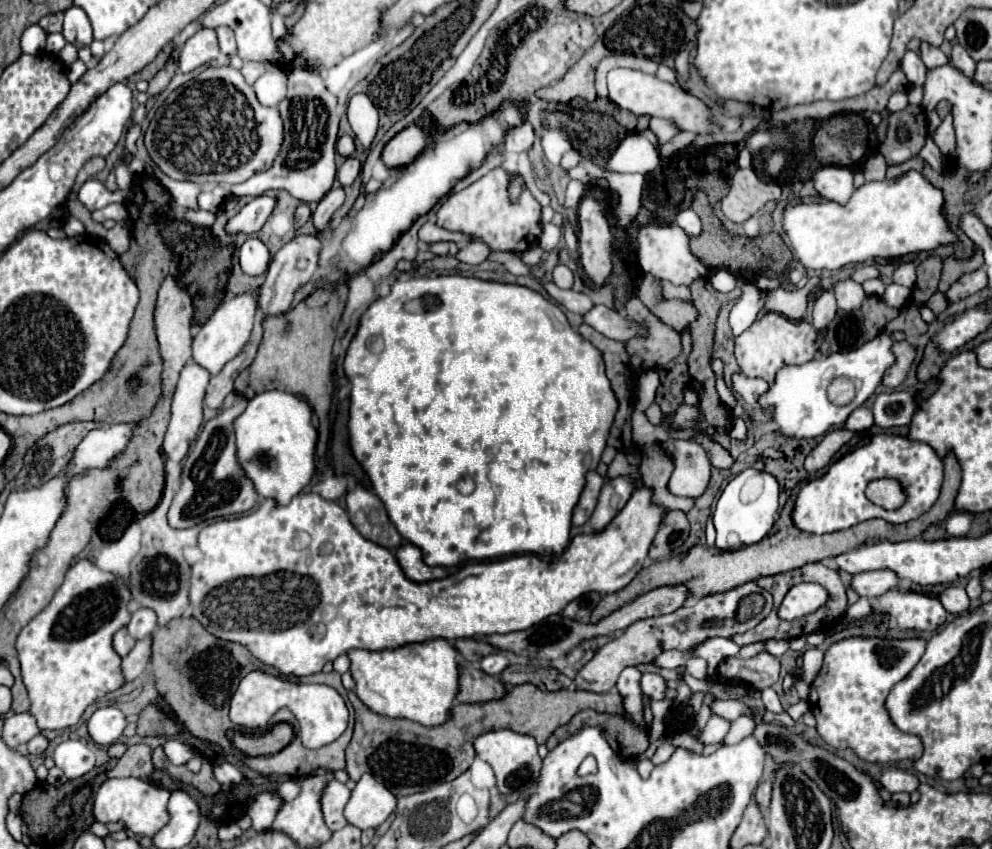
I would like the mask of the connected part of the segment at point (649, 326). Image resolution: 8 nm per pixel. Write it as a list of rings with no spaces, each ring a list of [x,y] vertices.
[[[636,296],[626,302],[626,316],[646,328],[646,336],[630,338],[624,344],[634,370],[646,372],[652,366],[664,366],[680,354],[680,332],[672,332],[672,328],[660,324]]]

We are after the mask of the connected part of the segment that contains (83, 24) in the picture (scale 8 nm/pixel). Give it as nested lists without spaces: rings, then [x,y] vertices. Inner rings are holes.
[[[72,6],[64,12],[64,30],[62,30],[66,42],[74,44],[78,50],[84,46],[90,46],[94,36],[92,36],[92,26],[84,10]]]

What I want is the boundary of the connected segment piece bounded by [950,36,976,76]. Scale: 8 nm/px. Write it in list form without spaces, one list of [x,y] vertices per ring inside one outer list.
[[[954,36],[950,38],[954,42],[954,48],[952,48],[952,56],[950,56],[950,64],[954,68],[958,68],[964,76],[974,76],[974,70],[976,70],[976,62],[968,56],[968,52],[964,52],[964,48],[960,48],[960,44],[956,44]]]

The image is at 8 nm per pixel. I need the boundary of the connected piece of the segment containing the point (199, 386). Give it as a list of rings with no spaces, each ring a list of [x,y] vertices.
[[[196,362],[186,364],[180,372],[180,380],[178,380],[178,386],[172,398],[171,418],[162,444],[163,453],[172,456],[172,460],[176,462],[184,460],[184,456],[190,450],[190,444],[198,436],[198,430],[202,426],[202,408],[204,408],[204,396],[206,396],[208,382],[210,382],[210,372]]]

